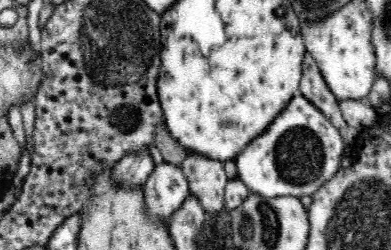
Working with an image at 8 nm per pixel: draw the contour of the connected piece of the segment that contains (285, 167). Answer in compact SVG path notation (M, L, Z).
M297 91L290 102L269 122L265 131L251 139L251 143L247 143L247 147L243 147L243 151L239 152L234 160L238 176L249 190L257 195L263 195L264 198L273 199L283 195L293 195L297 198L304 194L313 195L319 186L327 183L341 169L343 156L344 146L337 129L311 100L301 91Z

